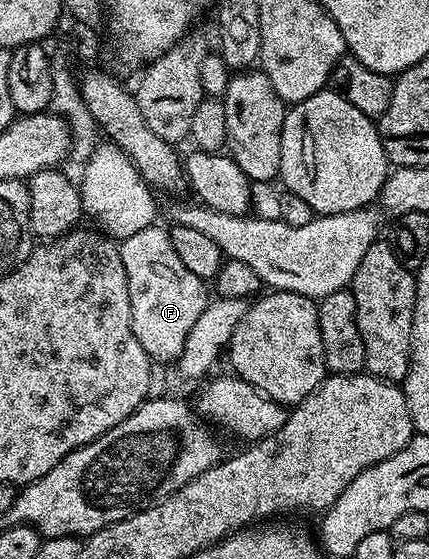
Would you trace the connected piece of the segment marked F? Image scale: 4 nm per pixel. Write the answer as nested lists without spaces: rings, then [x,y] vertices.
[[[150,227],[120,242],[121,258],[127,275],[131,323],[135,339],[143,343],[143,351],[154,362],[176,362],[187,342],[187,335],[207,304],[206,282],[191,275],[175,255],[171,239],[163,228]]]

